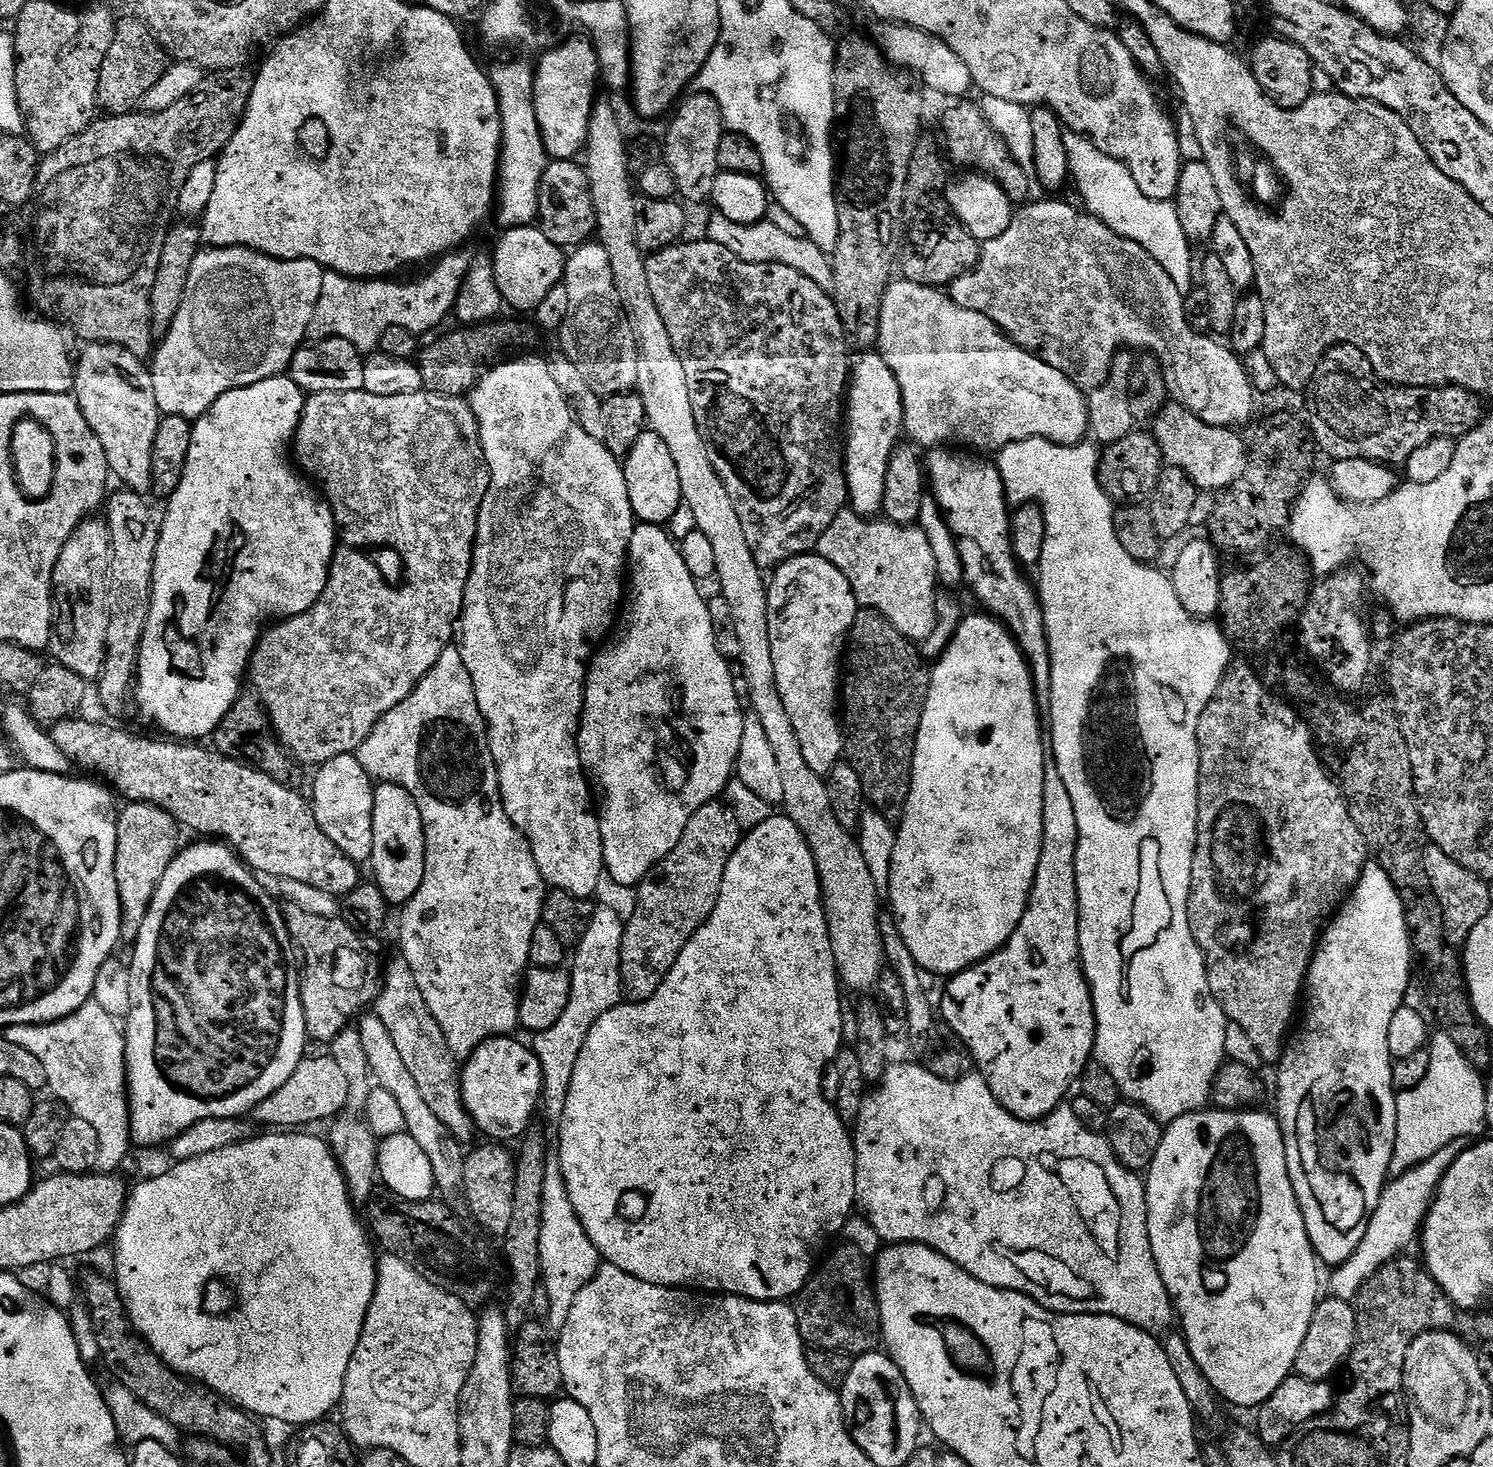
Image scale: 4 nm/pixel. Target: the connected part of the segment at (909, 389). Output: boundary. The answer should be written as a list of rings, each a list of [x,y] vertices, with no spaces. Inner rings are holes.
[[[900,278],[889,284],[882,302],[882,318],[880,319],[880,338],[878,341],[879,355],[884,357],[886,366],[894,370],[894,378],[898,378],[898,386],[902,390],[902,406],[904,407],[904,432],[911,443],[924,450],[941,446],[963,446],[980,454],[998,454],[1006,446],[1023,440],[1049,440],[1055,444],[1078,444],[1089,435],[1088,401],[1085,393],[1074,381],[1066,378],[1062,370],[1054,370],[1040,356],[1026,351],[1011,338],[1000,331],[1000,327],[981,312],[966,310],[952,301],[951,295],[938,288],[927,288],[909,280]]]

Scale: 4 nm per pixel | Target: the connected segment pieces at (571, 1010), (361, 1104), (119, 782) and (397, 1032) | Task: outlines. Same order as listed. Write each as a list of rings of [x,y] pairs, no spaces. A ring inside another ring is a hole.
[[[597,907],[592,913],[590,930],[582,938],[582,942],[574,949],[576,956],[572,960],[570,975],[570,1003],[562,1010],[562,1018],[550,1026],[550,1030],[542,1030],[531,1037],[532,1053],[542,1066],[542,1112],[548,1115],[552,1126],[559,1125],[566,1110],[566,1098],[570,1094],[570,1082],[574,1082],[574,1066],[578,1066],[578,1054],[582,1054],[582,1046],[586,1046],[586,1034],[594,1030],[594,1022],[602,1018],[611,1008],[621,1003],[624,996],[624,983],[620,973],[620,955],[622,954],[622,938],[625,921],[620,920],[614,911]]]
[[[349,1026],[344,1028],[342,1032],[332,1040],[330,1055],[334,1062],[338,1062],[338,1067],[342,1069],[342,1075],[346,1077],[346,1082],[350,1086],[350,1094],[348,1095],[348,1101],[344,1109],[331,1121],[330,1127],[332,1127],[332,1129],[326,1133],[326,1139],[329,1148],[332,1149],[334,1158],[338,1162],[338,1166],[342,1170],[344,1181],[348,1187],[348,1193],[350,1194],[353,1204],[363,1206],[364,1203],[367,1205],[369,1201],[373,1199],[372,1191],[378,1188],[378,1177],[380,1175],[380,1171],[378,1170],[378,1154],[380,1153],[380,1146],[378,1137],[372,1133],[368,1125],[368,1119],[364,1116],[366,1102],[372,1093],[374,1081],[372,1079],[372,1071],[368,1069],[368,1063],[366,1062],[366,1049],[362,1047],[362,1034],[360,1033],[359,1027]]]
[[[80,719],[63,720],[51,725],[51,736],[58,744],[58,750],[62,750],[62,754],[66,754],[77,769],[89,768],[97,772],[92,774],[99,777],[117,797],[125,796],[123,799],[133,804],[153,804],[166,810],[181,829],[189,828],[200,835],[197,837],[215,838],[227,844],[243,863],[261,877],[272,876],[273,881],[306,882],[306,886],[314,886],[337,898],[350,894],[354,886],[361,884],[361,865],[342,854],[342,850],[326,838],[322,826],[318,826],[311,803],[305,797],[303,800],[297,789],[282,786],[270,778],[270,774],[261,772],[251,764],[231,760],[211,747],[199,748],[201,745],[196,742],[177,742],[172,738],[151,740],[148,736],[135,736],[112,724],[95,724],[92,720]]]
[[[396,954],[389,964],[387,961],[383,965],[374,1014],[382,1018],[382,1026],[386,1026],[402,1063],[410,1069],[422,1098],[430,1105],[430,1111],[438,1117],[438,1122],[442,1122],[442,1126],[446,1126],[458,1141],[468,1142],[471,1136],[475,1137],[476,1123],[470,1118],[460,1093],[461,1061],[450,1050],[442,1026],[438,1026],[434,1014],[430,1014],[426,998],[422,998],[422,990],[418,990],[418,982],[414,982],[414,970],[410,970],[402,954]]]

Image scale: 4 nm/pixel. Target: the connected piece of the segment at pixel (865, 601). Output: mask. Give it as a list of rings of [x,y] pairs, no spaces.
[[[845,510],[830,522],[830,530],[822,534],[815,546],[815,551],[830,566],[838,566],[842,574],[850,581],[850,590],[854,590],[854,598],[861,609],[872,608],[880,612],[897,628],[907,640],[922,642],[934,634],[936,625],[936,601],[938,599],[938,581],[936,579],[936,563],[934,550],[930,550],[930,538],[918,526],[898,526],[883,518],[860,516],[851,510]]]

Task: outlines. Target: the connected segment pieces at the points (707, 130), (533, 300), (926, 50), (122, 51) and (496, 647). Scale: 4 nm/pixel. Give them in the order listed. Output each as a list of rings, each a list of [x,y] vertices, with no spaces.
[[[696,90],[679,101],[671,120],[668,133],[662,136],[662,160],[674,174],[679,199],[689,205],[711,201],[714,182],[721,174],[718,144],[726,131],[722,110],[713,96]]]
[[[538,226],[527,228],[510,228],[499,233],[500,241],[496,249],[490,252],[494,278],[498,282],[498,290],[502,294],[505,305],[510,309],[531,313],[554,290],[554,286],[562,283],[566,263],[565,249],[560,248]]]
[[[880,22],[875,26],[877,28],[874,42],[883,52],[884,57],[890,64],[905,70],[918,80],[920,76],[919,83],[925,89],[928,87],[930,91],[937,92],[940,96],[956,96],[952,98],[964,98],[967,97],[964,95],[968,91],[973,91],[972,74],[966,68],[966,62],[962,62],[962,58],[958,58],[958,54],[954,54],[954,50],[950,50],[950,46],[942,42],[942,38],[911,28],[909,24]]]
[[[135,18],[120,20],[116,33],[110,42],[110,50],[106,50],[106,58],[102,62],[102,70],[98,74],[98,90],[96,103],[105,113],[114,116],[127,116],[133,111],[135,102],[143,101],[146,93],[162,78],[168,69],[170,57],[156,36],[144,23]]]
[[[532,354],[521,355],[524,356],[521,360],[512,360],[516,358],[508,358],[503,362],[493,363],[491,367],[489,367],[487,371],[481,375],[480,379],[477,380],[475,388],[473,388],[470,393],[472,413],[474,414],[474,418],[480,427],[480,445],[486,454],[486,462],[488,463],[488,469],[490,470],[490,486],[482,498],[482,506],[480,507],[480,513],[478,514],[476,545],[472,551],[472,573],[468,579],[468,589],[464,595],[464,610],[458,621],[458,647],[460,653],[462,654],[462,662],[466,662],[466,670],[470,670],[470,678],[474,682],[474,694],[478,698],[478,706],[480,707],[480,713],[484,719],[484,724],[488,727],[488,745],[490,746],[492,757],[496,763],[498,778],[500,779],[502,802],[506,806],[506,814],[510,818],[510,822],[514,822],[516,829],[518,829],[518,831],[528,839],[528,845],[534,854],[534,862],[538,862],[538,870],[542,874],[545,885],[547,885],[549,889],[557,888],[566,894],[574,894],[578,898],[586,900],[595,897],[596,887],[598,886],[598,878],[602,877],[602,874],[606,869],[604,866],[602,834],[600,833],[600,817],[597,809],[594,807],[593,789],[588,783],[588,777],[584,774],[584,767],[580,765],[580,758],[576,755],[576,736],[580,732],[580,715],[584,709],[584,684],[588,681],[588,665],[592,663],[593,655],[597,651],[598,645],[596,645],[596,643],[598,643],[600,639],[603,641],[605,637],[613,631],[614,625],[618,620],[618,613],[622,608],[622,601],[626,596],[626,565],[628,563],[628,547],[632,541],[632,535],[634,534],[638,520],[632,513],[630,494],[627,493],[627,482],[624,477],[624,464],[621,463],[621,461],[614,454],[610,454],[610,450],[606,450],[604,441],[599,440],[598,438],[590,438],[590,434],[586,434],[586,430],[582,430],[582,426],[578,426],[578,422],[574,418],[574,414],[570,410],[570,406],[566,402],[566,398],[562,394],[561,388],[554,383],[554,377],[550,375],[547,359],[545,359],[543,355],[541,357],[528,355]]]

